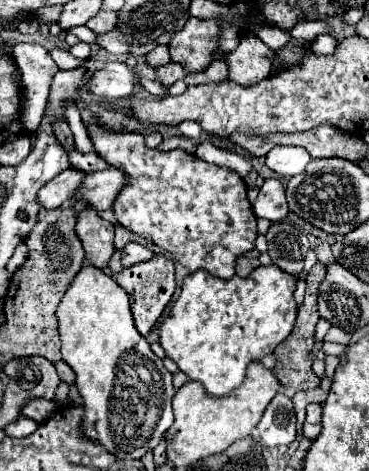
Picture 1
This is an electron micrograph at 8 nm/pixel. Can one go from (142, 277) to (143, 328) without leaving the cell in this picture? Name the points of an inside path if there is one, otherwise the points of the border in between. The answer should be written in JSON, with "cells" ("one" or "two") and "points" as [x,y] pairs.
{"cells":"one","points":[[140,302]]}

